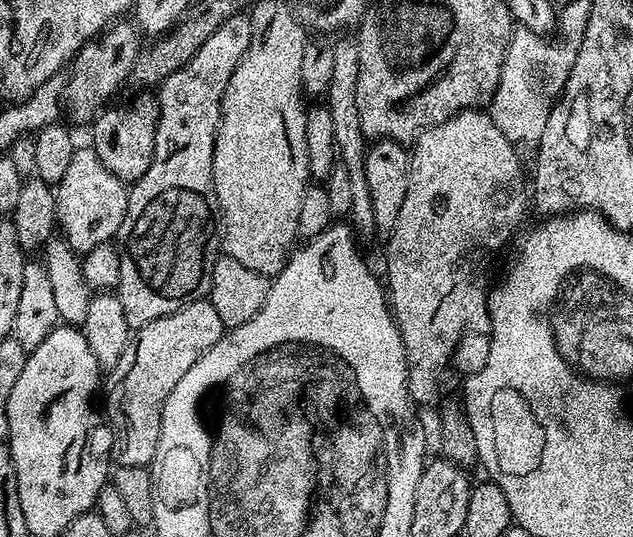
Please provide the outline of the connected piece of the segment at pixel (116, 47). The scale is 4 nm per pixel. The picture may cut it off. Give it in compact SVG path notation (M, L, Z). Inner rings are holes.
M121 18L108 25L100 35L76 53L71 61L72 73L62 84L62 108L76 124L91 125L100 115L108 100L123 84L129 83L134 62L142 47L142 36L135 23ZM108 100L108 101L107 101Z

